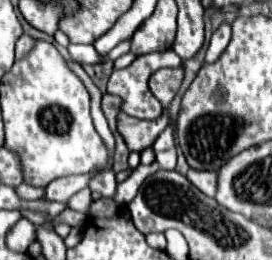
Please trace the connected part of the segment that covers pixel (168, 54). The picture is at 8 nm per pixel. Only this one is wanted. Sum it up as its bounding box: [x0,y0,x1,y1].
[108,51,182,119]

